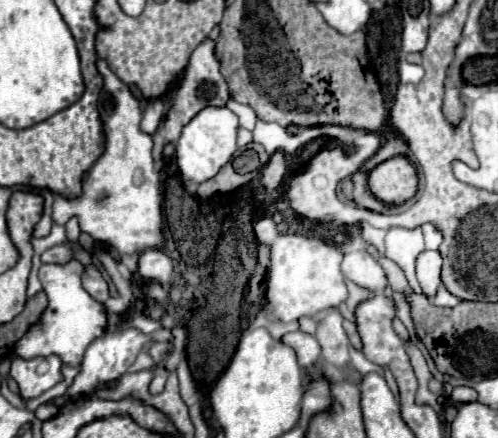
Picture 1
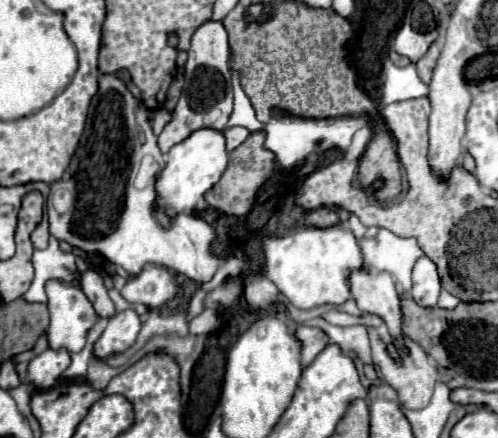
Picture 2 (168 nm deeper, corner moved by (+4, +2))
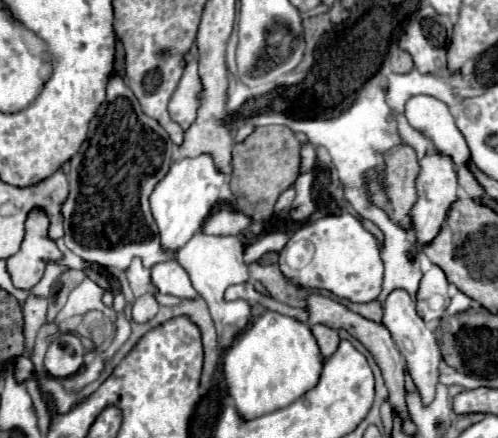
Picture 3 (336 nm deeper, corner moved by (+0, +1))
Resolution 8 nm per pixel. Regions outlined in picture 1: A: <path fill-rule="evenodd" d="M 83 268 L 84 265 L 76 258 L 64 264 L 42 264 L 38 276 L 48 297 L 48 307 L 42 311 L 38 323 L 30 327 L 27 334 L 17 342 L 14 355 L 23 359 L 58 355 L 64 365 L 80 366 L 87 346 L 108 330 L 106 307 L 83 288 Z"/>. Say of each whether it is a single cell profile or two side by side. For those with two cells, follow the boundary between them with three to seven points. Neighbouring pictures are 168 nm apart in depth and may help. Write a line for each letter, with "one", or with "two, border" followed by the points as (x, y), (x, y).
A: one

